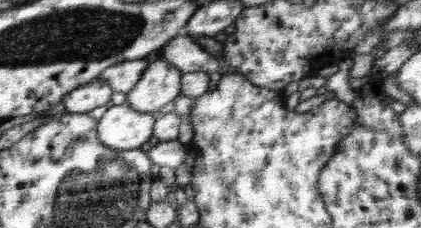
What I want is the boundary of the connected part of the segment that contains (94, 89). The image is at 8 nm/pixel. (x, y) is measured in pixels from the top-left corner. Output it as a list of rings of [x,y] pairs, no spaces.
[[[93,80],[88,85],[80,86],[79,89],[72,90],[61,100],[68,114],[88,113],[97,106],[103,106],[111,100],[114,90],[106,83],[106,80]]]

